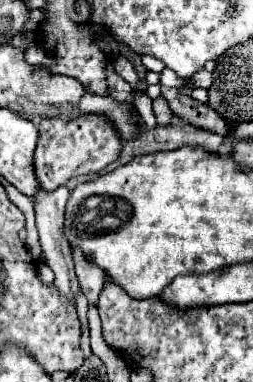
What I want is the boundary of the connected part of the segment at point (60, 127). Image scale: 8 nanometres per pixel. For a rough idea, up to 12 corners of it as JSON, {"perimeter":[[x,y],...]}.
{"perimeter":[[43,118],[41,190],[117,160],[123,142],[101,118]]}

